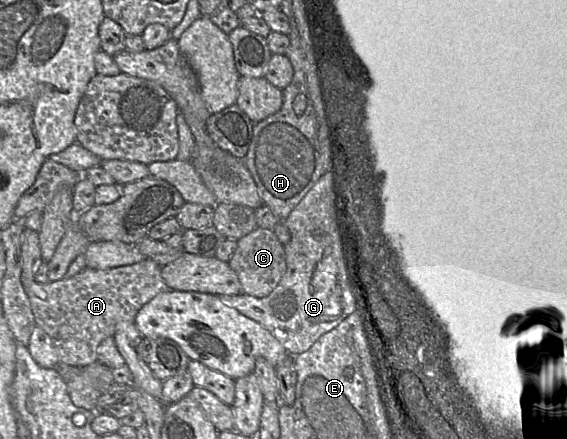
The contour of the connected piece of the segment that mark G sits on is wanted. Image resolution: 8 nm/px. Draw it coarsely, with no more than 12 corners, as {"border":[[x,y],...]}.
{"border":[[331,171],[283,222],[263,298],[218,297],[295,357],[356,310]]}

